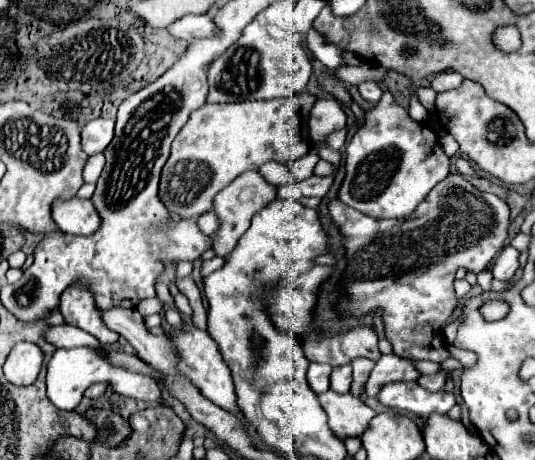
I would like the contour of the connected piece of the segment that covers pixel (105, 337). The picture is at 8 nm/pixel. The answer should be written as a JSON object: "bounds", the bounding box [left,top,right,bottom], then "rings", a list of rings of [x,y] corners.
{"bounds":[59,287,119,343],"rings":[[[69,287],[59,301],[59,311],[65,319],[65,323],[75,325],[93,337],[97,337],[101,343],[117,343],[119,335],[111,329],[107,329],[101,321],[101,315],[95,307],[93,295],[79,287]]]}

